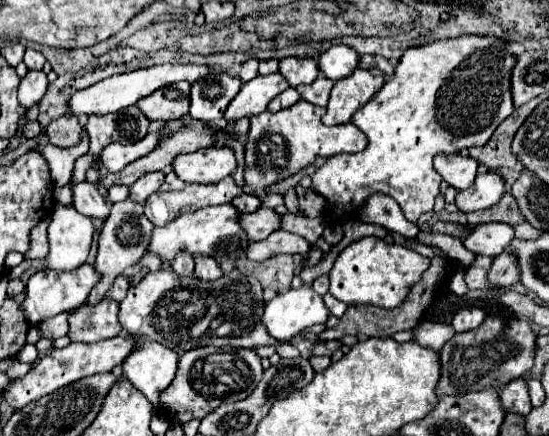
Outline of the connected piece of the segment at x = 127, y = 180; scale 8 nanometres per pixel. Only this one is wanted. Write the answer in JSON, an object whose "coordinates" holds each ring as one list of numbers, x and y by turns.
{"coordinates":[[171,120,167,122,167,132,163,132,163,144,159,144,159,148,155,148,155,152,149,152,147,156,143,156,143,160,135,160,135,164,129,164,125,170,121,172,103,172,101,178,99,178,99,184,103,188,111,188,115,184,121,184,121,186,133,186,141,176,149,174,149,172,157,172,157,170,163,170,167,166,173,164,173,158,177,158,179,154,187,154,187,152,195,152,197,148,207,148,207,146,215,146,215,140,209,132,203,132,203,122,193,122,193,124,187,124,185,120]]}

